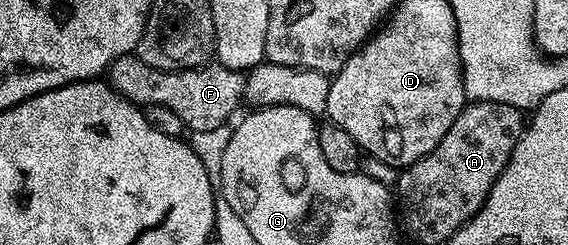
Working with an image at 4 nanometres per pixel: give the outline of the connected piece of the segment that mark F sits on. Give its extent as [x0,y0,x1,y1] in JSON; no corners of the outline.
[106,54,244,132]

